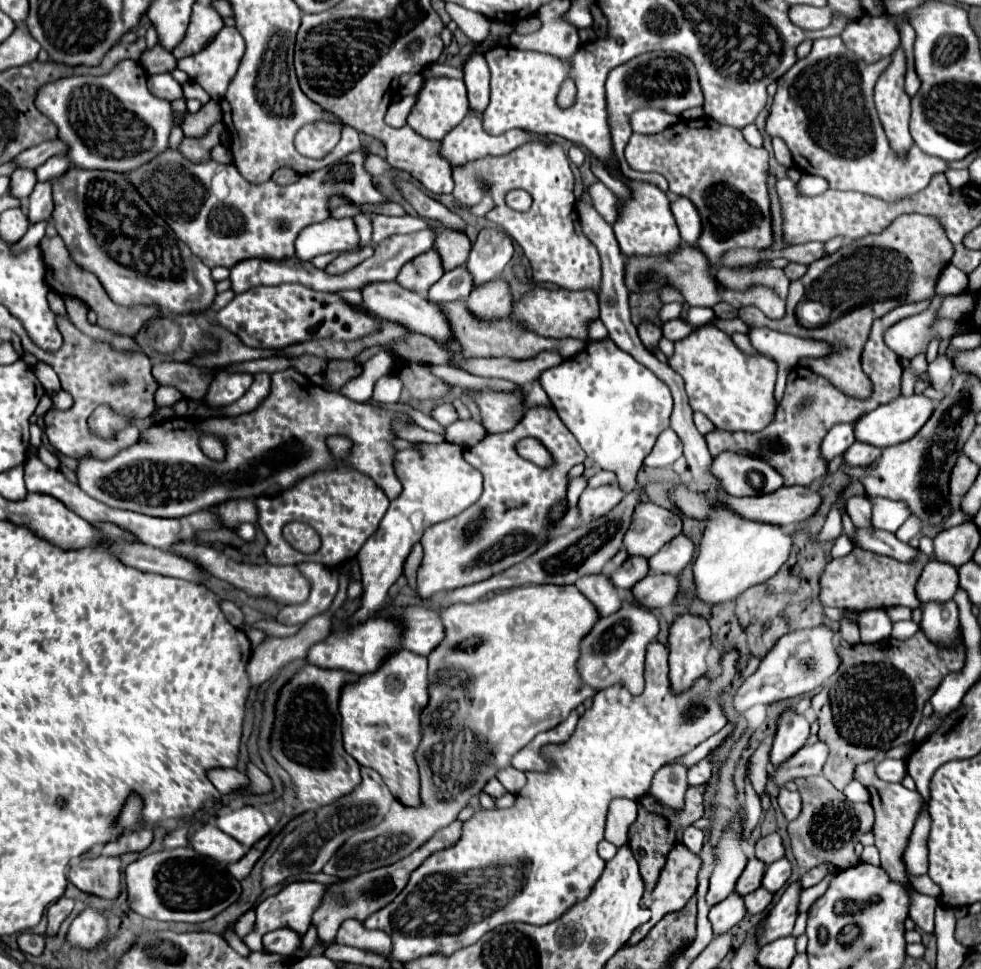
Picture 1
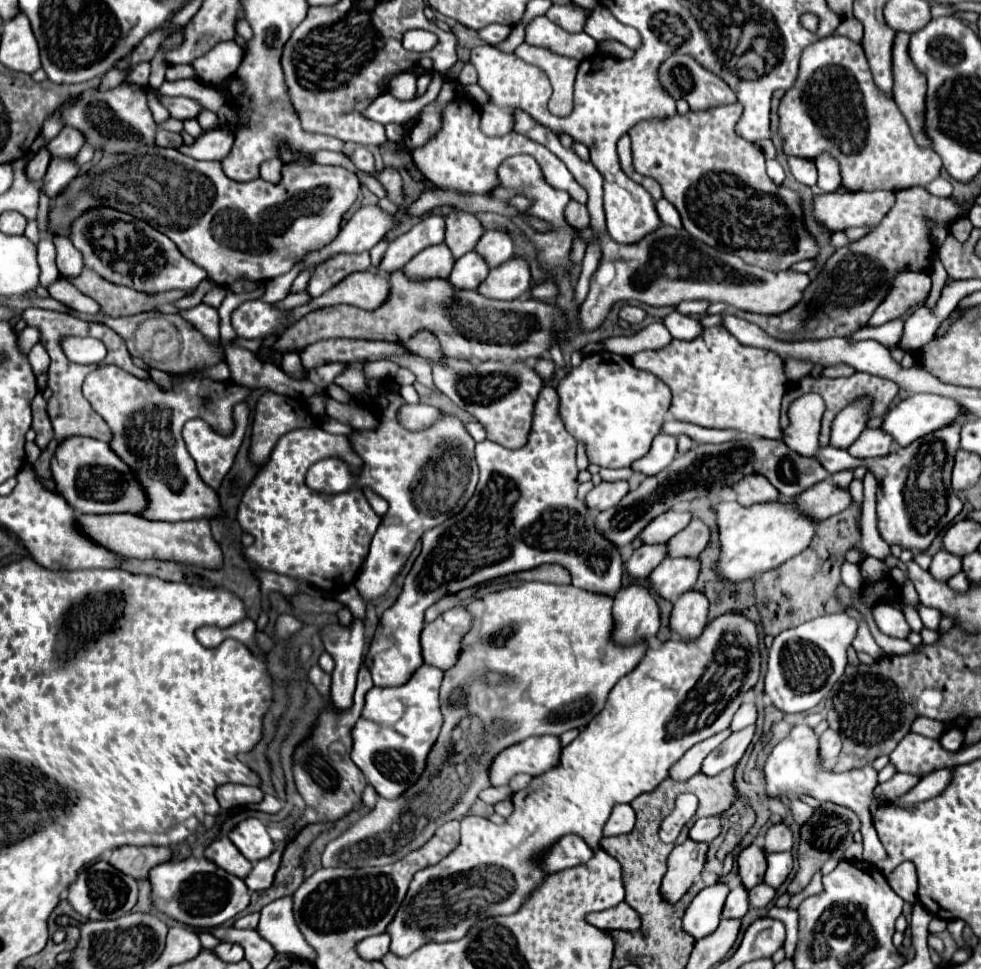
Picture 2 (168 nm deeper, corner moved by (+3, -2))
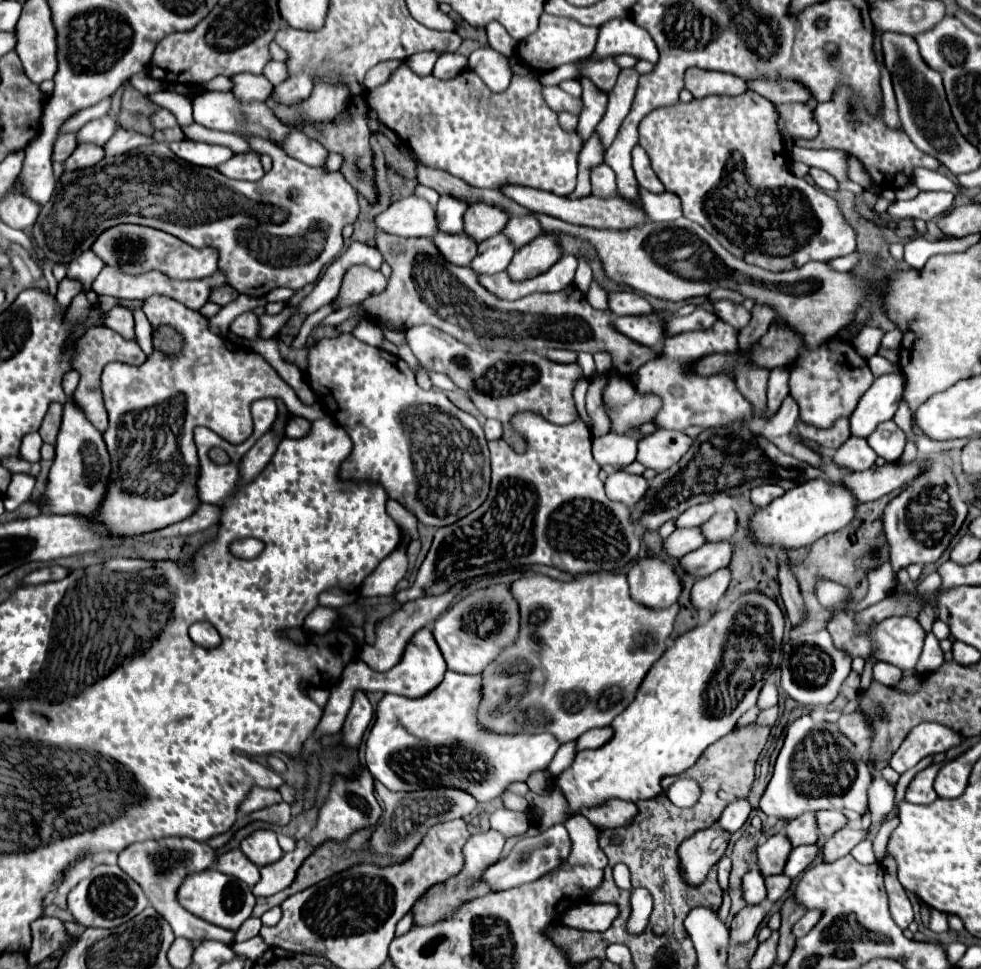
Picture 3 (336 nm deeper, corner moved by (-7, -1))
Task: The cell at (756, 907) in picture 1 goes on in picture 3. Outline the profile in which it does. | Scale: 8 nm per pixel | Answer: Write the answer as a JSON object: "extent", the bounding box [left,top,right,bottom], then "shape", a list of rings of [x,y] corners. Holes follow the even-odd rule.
{"extent":[766,873,792,903],"shape":[[[784,873],[766,877],[766,887],[768,887],[768,901],[770,901],[770,903],[778,901],[778,899],[780,899],[780,897],[782,897],[782,895],[788,891],[790,883],[792,883],[792,879],[790,879],[790,877],[786,877]]]}

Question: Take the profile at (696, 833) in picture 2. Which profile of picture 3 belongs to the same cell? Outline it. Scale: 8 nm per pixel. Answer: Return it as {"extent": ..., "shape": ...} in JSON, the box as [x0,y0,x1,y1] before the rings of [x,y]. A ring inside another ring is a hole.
{"extent":[716,799,750,833],"shape":[[[736,799],[736,801],[732,801],[724,809],[724,813],[722,813],[720,821],[716,821],[716,825],[720,825],[722,829],[734,833],[734,831],[738,831],[746,823],[748,815],[750,815],[750,803],[748,803],[748,799]]]}

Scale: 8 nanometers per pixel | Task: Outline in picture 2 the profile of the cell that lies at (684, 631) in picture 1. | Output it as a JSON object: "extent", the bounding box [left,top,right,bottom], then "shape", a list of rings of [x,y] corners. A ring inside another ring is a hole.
{"extent":[670,590,708,640],"shape":[[[690,590],[682,594],[670,614],[670,630],[684,640],[696,640],[708,624],[708,602],[702,594]]]}

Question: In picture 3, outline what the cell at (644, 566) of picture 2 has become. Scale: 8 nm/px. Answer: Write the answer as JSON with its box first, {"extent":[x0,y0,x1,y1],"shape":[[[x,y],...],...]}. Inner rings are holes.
{"extent":[664,527,706,557],"shape":[[[684,527],[676,529],[664,543],[664,549],[672,557],[684,557],[686,553],[702,547],[706,543],[706,537],[700,527]]]}

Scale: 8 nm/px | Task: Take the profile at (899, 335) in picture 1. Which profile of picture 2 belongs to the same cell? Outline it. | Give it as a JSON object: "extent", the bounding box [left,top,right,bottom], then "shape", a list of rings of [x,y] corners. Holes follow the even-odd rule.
{"extent":[850,320,904,350],"shape":[[[890,320],[882,326],[876,326],[876,328],[864,326],[862,330],[858,330],[858,334],[852,334],[850,338],[858,338],[858,340],[870,338],[870,340],[880,342],[888,350],[892,350],[892,348],[898,348],[898,344],[902,340],[902,332],[904,332],[904,322],[902,320]]]}

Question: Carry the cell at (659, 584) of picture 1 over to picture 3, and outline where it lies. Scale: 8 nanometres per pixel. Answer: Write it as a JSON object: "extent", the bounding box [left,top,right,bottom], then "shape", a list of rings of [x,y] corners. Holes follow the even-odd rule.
{"extent":[682,541,732,577],"shape":[[[718,541],[718,543],[704,543],[700,549],[690,551],[682,557],[682,565],[692,575],[706,577],[708,573],[714,573],[722,567],[728,567],[732,559],[732,543],[730,541]]]}

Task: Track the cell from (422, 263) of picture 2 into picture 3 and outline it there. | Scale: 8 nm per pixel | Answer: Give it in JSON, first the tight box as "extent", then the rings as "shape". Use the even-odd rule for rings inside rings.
{"extent":[432,233,478,267],"shape":[[[438,233],[432,241],[436,243],[436,247],[444,255],[444,259],[452,261],[454,265],[464,265],[466,267],[476,257],[478,243],[472,237],[468,237],[466,233],[456,233],[456,235]]]}

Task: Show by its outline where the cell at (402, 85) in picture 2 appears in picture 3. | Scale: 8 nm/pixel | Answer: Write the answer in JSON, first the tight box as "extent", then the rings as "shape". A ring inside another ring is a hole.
{"extent":[368,63,584,195],"shape":[[[402,63],[384,85],[368,93],[368,105],[374,107],[382,123],[398,133],[400,141],[418,155],[420,163],[444,169],[468,185],[498,189],[500,185],[510,183],[556,195],[570,195],[576,189],[576,161],[584,139],[578,131],[566,131],[560,127],[556,113],[542,97],[540,81],[532,77],[514,75],[506,91],[492,93],[472,69],[464,69],[452,79],[436,79],[434,75],[420,77]]]}

